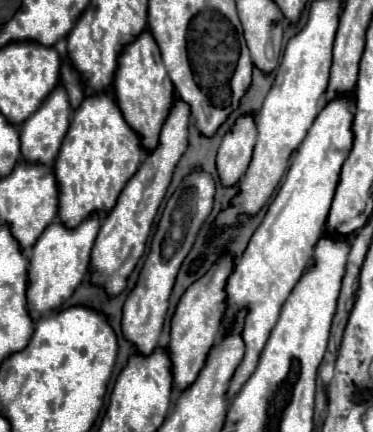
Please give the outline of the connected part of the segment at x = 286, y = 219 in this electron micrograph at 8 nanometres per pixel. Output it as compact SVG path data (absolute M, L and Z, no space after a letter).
M336 98L322 108L308 130L308 136L296 150L286 180L268 206L262 224L252 234L242 258L234 264L234 270L226 282L228 312L224 318L224 332L228 332L228 324L232 324L232 316L236 316L236 308L248 308L248 320L244 320L246 354L240 368L236 368L236 376L232 376L228 398L236 396L236 392L244 386L244 380L248 380L248 376L256 370L256 360L260 358L280 310L308 268L316 240L324 234L324 222L340 178L340 168L352 148L352 118L350 102L346 98Z

